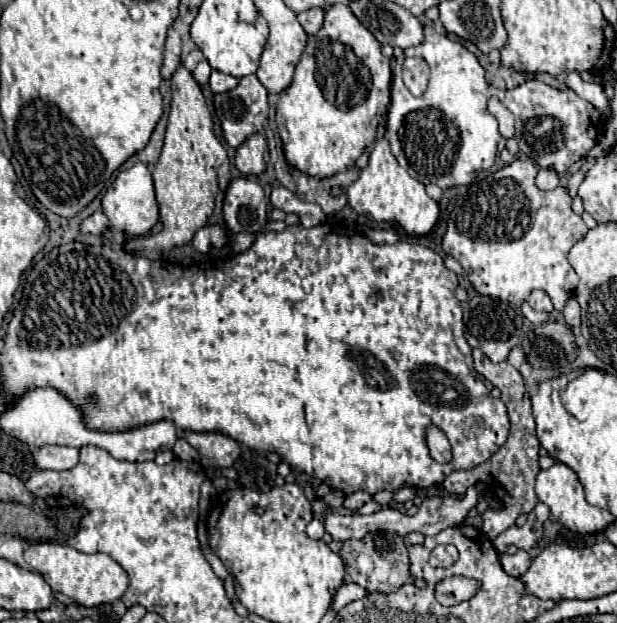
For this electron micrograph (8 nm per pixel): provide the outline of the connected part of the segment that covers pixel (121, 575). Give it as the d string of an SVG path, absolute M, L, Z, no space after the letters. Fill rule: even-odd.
M32 543L28 551L24 553L26 563L32 565L46 583L58 591L70 597L74 603L84 607L96 607L104 603L114 603L120 599L128 589L128 573L106 553L80 553L68 545L58 543Z

